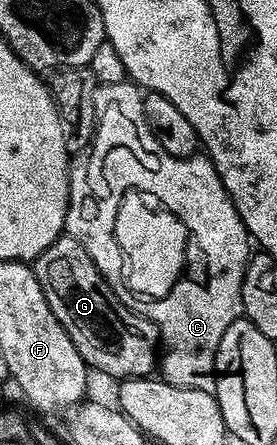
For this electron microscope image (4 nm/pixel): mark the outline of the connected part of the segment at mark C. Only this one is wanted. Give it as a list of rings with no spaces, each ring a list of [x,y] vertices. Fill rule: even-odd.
[[[122,80],[116,84],[101,84],[95,90],[95,107],[107,113],[102,113],[101,118],[95,122],[95,136],[92,138],[89,151],[80,155],[79,160],[70,165],[69,183],[71,194],[67,201],[66,235],[72,236],[93,258],[97,270],[107,280],[107,284],[114,289],[119,285],[119,264],[115,261],[115,251],[120,248],[127,259],[127,284],[133,291],[139,292],[143,284],[139,281],[139,259],[143,256],[143,244],[147,247],[147,260],[155,264],[155,296],[152,304],[141,308],[142,315],[148,317],[155,327],[159,329],[160,341],[165,342],[165,353],[161,358],[161,376],[169,384],[176,384],[182,388],[196,388],[211,392],[215,387],[215,355],[217,346],[221,346],[221,338],[233,322],[240,319],[243,311],[241,302],[241,286],[243,285],[243,268],[249,259],[247,244],[249,237],[247,228],[241,222],[213,162],[205,154],[187,156],[184,160],[173,158],[161,150],[157,138],[149,134],[149,126],[145,126],[145,114],[143,113],[143,96],[138,84]],[[130,188],[136,188],[139,192],[150,192],[152,197],[160,205],[164,204],[169,192],[163,194],[162,188],[171,188],[171,204],[167,208],[179,210],[195,210],[195,246],[199,246],[199,262],[197,270],[193,272],[192,279],[195,286],[185,286],[185,290],[179,290],[177,286],[181,272],[181,228],[178,223],[162,224],[159,216],[153,209],[147,208],[142,212],[139,209],[139,196],[135,192],[127,192]],[[144,216],[147,221],[143,228],[135,224]]]

